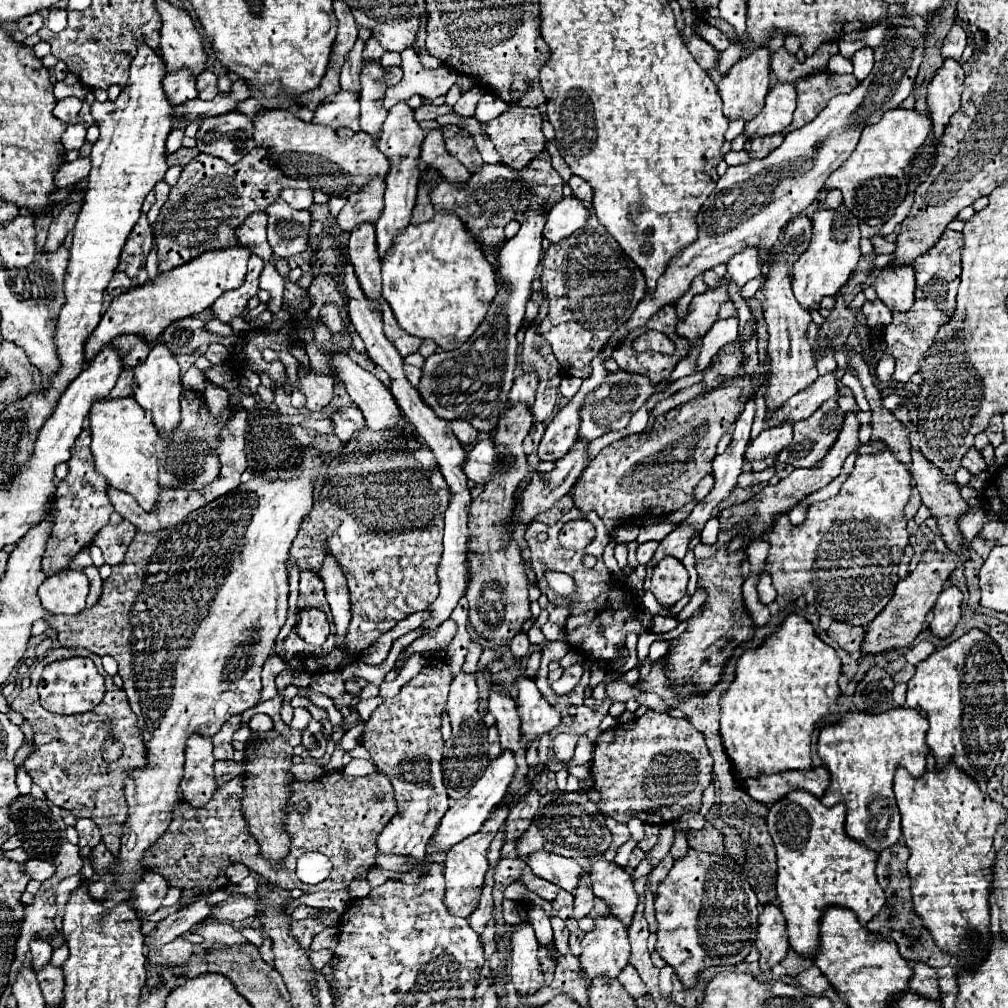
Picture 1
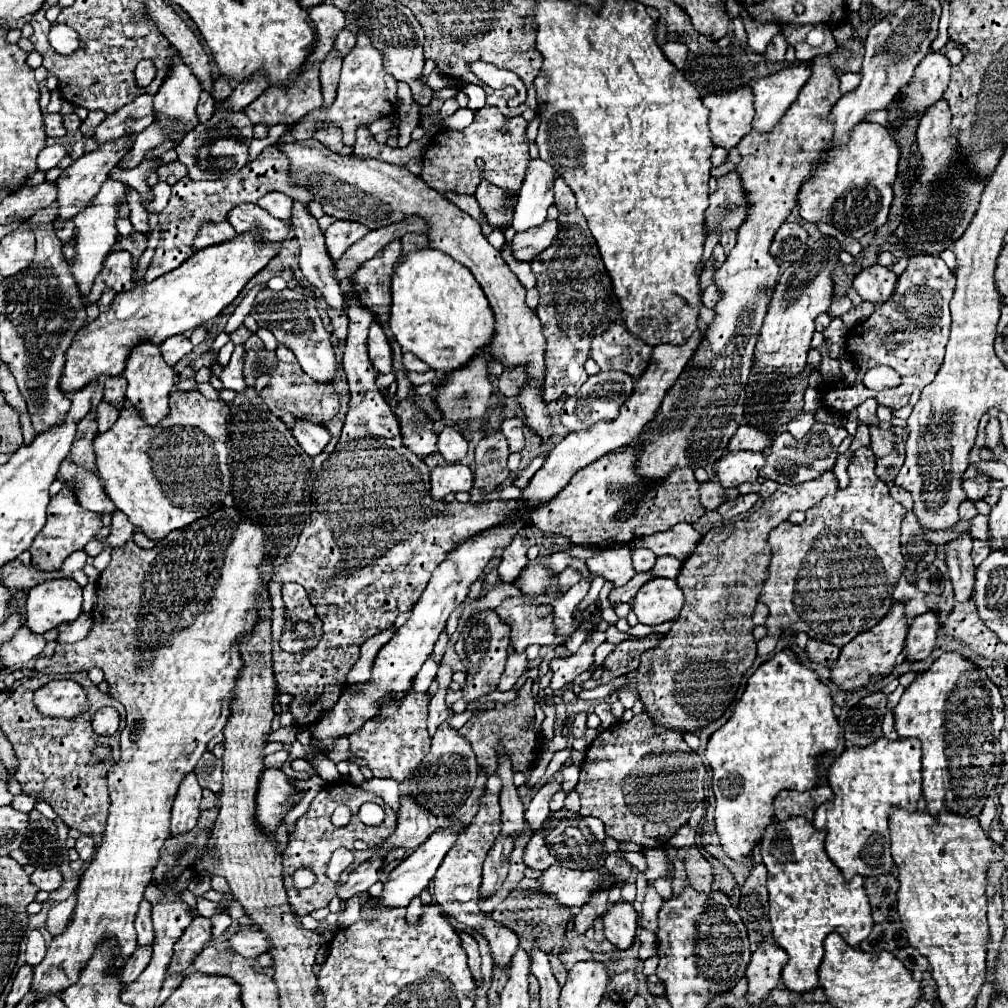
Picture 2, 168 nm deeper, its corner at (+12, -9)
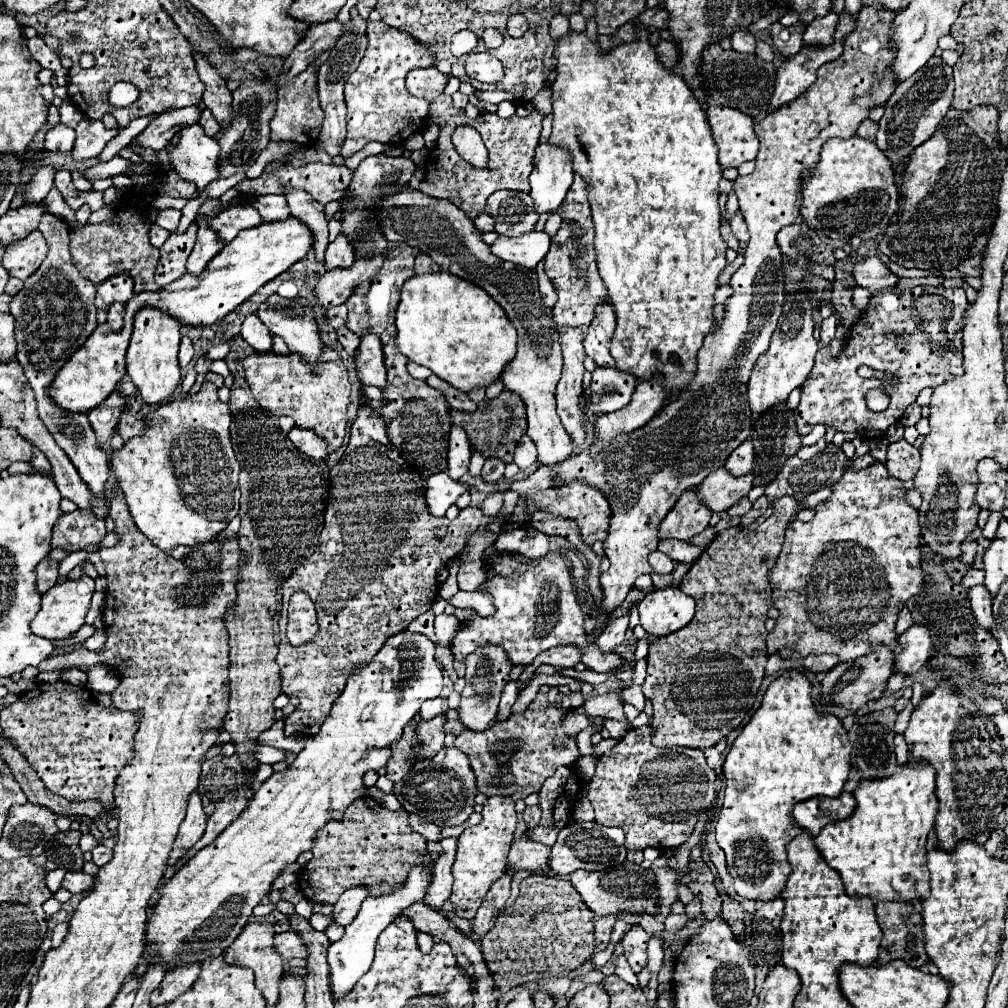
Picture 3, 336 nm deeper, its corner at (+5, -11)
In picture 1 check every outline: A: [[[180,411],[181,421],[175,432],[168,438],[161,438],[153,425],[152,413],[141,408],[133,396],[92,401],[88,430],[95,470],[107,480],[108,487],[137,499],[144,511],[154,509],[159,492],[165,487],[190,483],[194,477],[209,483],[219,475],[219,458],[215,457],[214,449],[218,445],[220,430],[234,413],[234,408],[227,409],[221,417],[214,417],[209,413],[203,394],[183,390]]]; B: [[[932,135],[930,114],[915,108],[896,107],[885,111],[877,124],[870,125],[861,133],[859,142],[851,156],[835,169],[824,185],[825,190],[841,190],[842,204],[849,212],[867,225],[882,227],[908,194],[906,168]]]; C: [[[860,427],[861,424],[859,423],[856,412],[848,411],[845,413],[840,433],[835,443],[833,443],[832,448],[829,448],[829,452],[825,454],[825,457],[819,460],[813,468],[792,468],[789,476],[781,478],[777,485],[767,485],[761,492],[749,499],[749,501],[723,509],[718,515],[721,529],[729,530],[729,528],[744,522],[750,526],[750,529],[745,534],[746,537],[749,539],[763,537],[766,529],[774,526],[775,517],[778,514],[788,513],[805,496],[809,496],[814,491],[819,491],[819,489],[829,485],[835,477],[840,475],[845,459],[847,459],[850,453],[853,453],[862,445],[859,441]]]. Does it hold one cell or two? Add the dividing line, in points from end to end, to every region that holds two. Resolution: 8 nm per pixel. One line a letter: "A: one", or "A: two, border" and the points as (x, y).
A: one
B: one
C: one

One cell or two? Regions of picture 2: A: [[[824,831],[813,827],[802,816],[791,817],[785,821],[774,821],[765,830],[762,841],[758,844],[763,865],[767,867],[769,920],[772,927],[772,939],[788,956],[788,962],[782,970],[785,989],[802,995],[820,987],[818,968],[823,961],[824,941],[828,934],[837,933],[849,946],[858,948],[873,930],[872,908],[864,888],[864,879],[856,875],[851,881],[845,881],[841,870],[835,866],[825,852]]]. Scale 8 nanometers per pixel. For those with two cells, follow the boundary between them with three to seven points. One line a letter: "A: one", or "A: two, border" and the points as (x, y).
A: one

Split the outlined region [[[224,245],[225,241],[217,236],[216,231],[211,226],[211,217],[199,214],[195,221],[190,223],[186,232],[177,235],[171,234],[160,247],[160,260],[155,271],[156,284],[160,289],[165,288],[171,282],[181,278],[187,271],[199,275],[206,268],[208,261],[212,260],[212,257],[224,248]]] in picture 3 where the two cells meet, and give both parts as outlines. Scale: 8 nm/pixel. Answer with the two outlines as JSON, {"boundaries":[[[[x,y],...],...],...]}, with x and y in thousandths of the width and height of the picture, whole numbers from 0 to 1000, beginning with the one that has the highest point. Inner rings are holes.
{"boundaries":[[[[197,212],[193,220],[196,222],[195,237],[186,258],[185,267],[189,272],[197,273],[204,266],[206,259],[222,246],[223,239],[218,237],[210,226],[208,214]]],[[[189,220],[185,230],[170,232],[159,245],[159,258],[154,269],[154,280],[159,287],[174,280],[186,270],[186,258],[192,247],[195,226],[195,220]]]]}

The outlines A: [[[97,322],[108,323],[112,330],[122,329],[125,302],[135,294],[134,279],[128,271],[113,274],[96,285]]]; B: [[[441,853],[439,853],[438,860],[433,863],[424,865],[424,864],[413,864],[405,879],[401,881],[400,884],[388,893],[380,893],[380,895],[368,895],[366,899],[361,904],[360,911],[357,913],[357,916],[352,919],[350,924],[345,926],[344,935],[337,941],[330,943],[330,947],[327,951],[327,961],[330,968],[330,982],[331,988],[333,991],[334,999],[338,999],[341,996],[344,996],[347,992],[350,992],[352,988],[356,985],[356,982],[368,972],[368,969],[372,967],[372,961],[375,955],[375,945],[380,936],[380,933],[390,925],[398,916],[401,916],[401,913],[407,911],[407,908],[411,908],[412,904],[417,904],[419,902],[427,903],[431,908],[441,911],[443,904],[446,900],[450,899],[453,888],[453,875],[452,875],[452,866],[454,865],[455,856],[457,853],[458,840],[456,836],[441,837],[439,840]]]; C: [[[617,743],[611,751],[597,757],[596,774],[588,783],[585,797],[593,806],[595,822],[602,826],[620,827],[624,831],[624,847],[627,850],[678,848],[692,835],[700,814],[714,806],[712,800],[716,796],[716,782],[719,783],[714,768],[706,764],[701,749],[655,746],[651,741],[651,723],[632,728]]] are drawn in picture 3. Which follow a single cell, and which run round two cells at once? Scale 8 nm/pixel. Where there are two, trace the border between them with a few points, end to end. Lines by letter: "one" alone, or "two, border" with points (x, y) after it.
A: two, border (124, 303), (122, 301), (115, 301), (106, 311), (105, 322)
B: two, border (433, 862), (434, 877), (423, 900)
C: one

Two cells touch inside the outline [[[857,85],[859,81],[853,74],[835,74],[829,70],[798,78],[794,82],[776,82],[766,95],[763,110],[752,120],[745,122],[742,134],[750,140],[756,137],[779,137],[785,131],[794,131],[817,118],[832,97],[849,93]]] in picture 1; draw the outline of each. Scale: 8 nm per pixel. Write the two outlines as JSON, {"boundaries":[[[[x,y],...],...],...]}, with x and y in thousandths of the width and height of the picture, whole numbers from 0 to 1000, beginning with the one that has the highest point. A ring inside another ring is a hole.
{"boundaries":[[[[822,69],[792,77],[788,82],[791,92],[790,107],[780,131],[804,122],[815,112],[825,96],[842,92],[852,84],[846,73],[828,73]]],[[[770,81],[760,94],[757,109],[746,119],[739,121],[736,133],[741,139],[776,135],[785,123],[790,97],[788,81]]]]}

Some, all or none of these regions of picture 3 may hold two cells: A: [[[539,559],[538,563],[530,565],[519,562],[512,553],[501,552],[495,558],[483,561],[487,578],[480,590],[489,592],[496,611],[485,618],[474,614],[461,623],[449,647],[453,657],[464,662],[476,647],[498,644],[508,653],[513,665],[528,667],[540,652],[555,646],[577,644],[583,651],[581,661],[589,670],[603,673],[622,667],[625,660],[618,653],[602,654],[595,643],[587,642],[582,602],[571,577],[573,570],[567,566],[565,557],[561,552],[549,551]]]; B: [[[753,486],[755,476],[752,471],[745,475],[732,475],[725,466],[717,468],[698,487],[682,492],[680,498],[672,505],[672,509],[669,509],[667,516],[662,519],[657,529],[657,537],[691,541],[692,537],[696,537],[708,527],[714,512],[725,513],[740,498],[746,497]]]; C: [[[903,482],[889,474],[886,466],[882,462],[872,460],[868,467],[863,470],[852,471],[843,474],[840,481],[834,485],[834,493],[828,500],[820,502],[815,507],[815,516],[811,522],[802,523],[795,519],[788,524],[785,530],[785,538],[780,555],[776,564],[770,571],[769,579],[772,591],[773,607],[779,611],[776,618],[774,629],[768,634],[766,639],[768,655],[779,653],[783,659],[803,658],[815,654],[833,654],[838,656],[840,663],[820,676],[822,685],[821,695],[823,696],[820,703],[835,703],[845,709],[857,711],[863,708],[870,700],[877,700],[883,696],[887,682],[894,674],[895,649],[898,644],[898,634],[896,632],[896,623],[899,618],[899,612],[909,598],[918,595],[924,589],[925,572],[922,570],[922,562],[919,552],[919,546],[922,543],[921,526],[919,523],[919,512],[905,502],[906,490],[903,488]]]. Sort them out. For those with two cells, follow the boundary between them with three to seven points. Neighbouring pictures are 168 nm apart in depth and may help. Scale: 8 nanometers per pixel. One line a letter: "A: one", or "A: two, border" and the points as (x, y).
A: one
B: two, border (697, 487), (696, 491), (699, 499), (713, 512)
C: two, border (894, 651), (884, 643), (877, 643), (867, 653), (850, 661), (842, 661), (840, 663)

